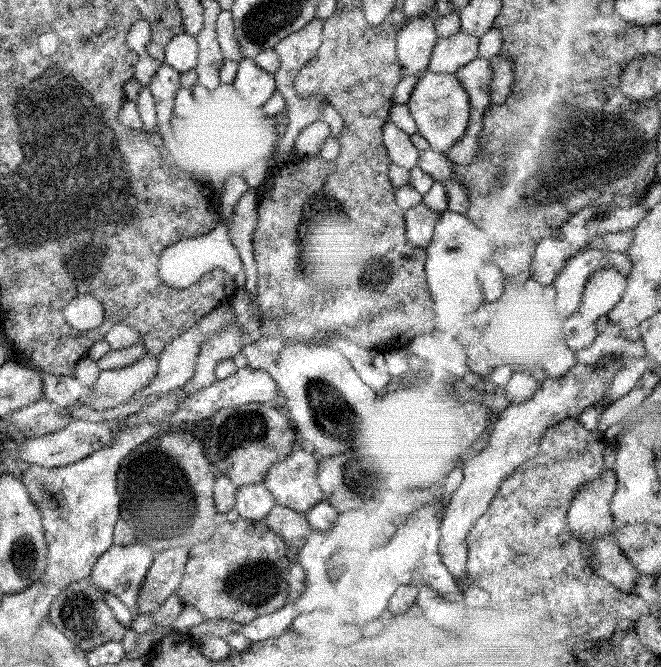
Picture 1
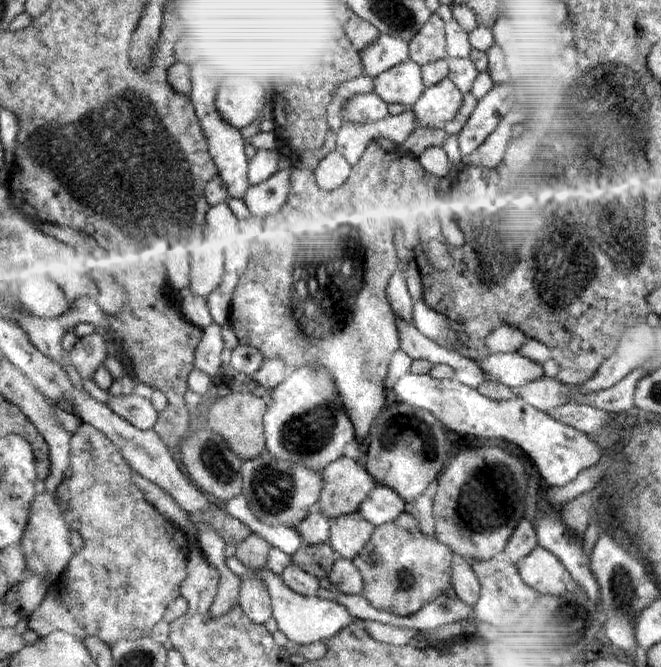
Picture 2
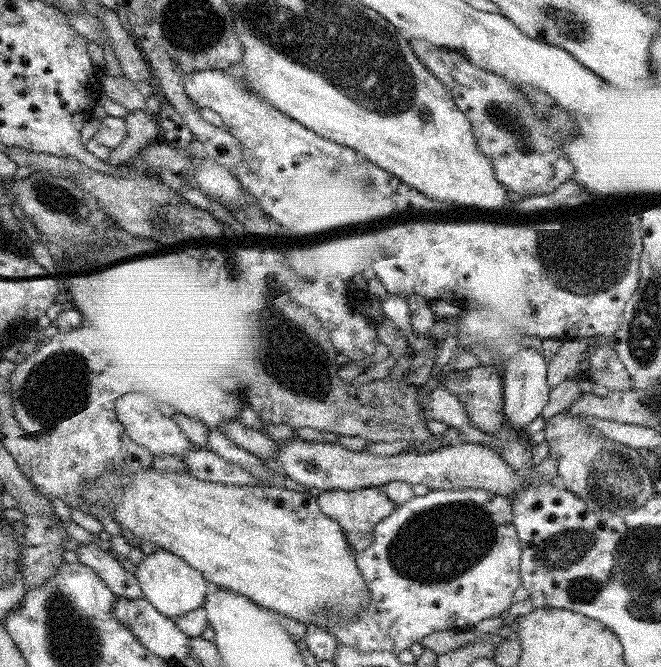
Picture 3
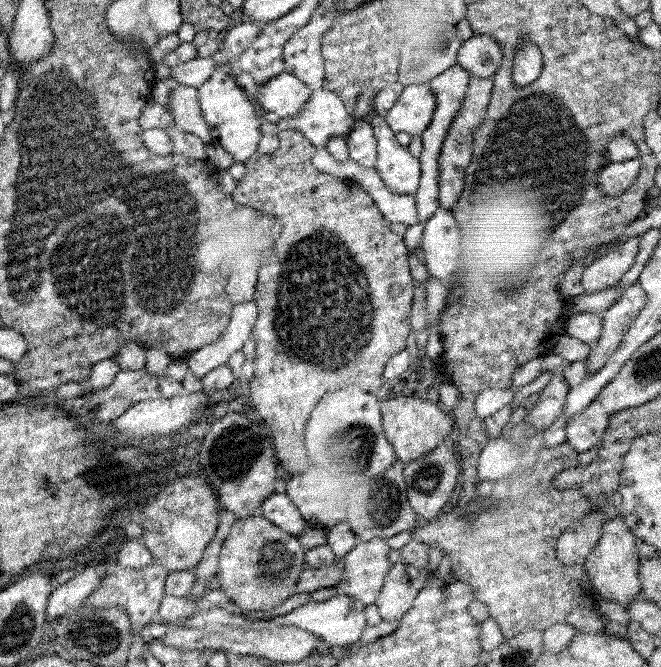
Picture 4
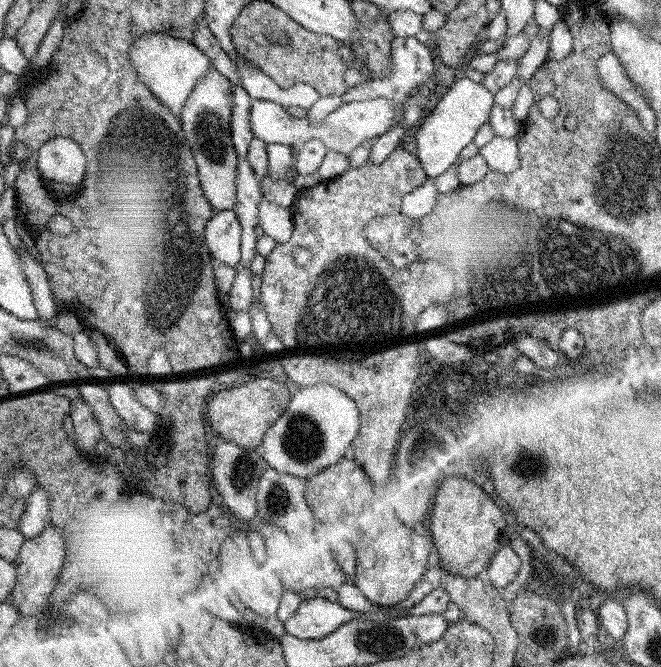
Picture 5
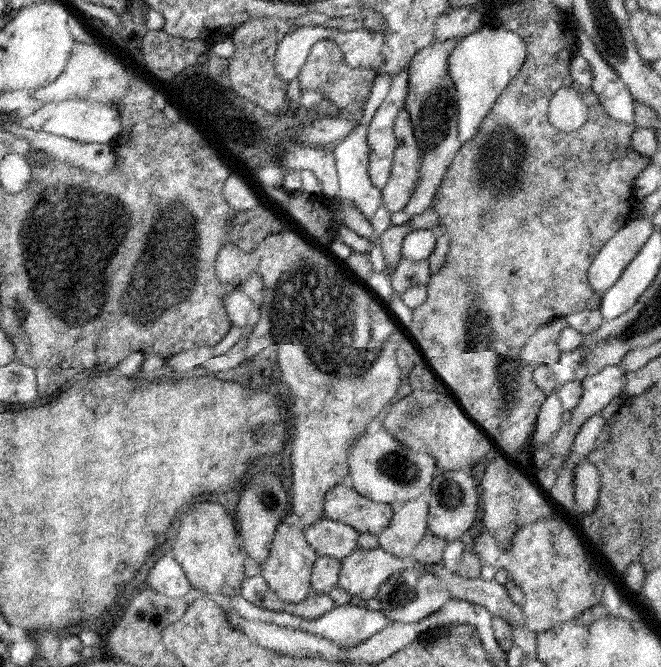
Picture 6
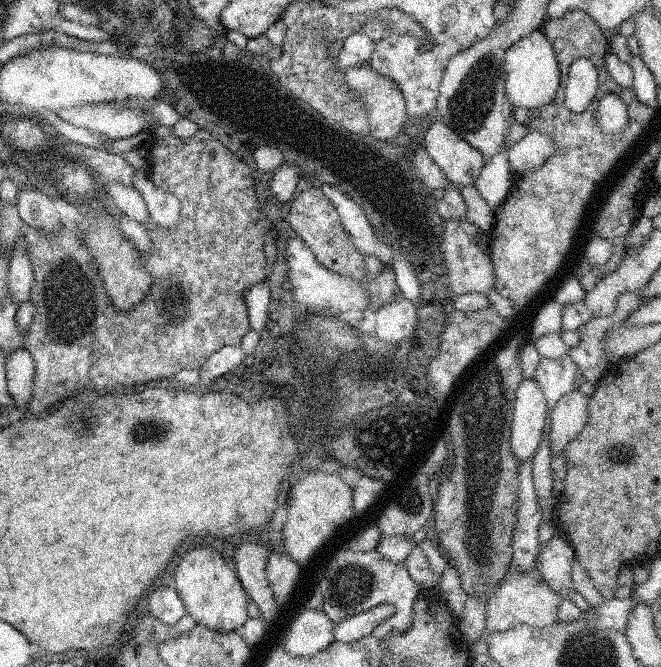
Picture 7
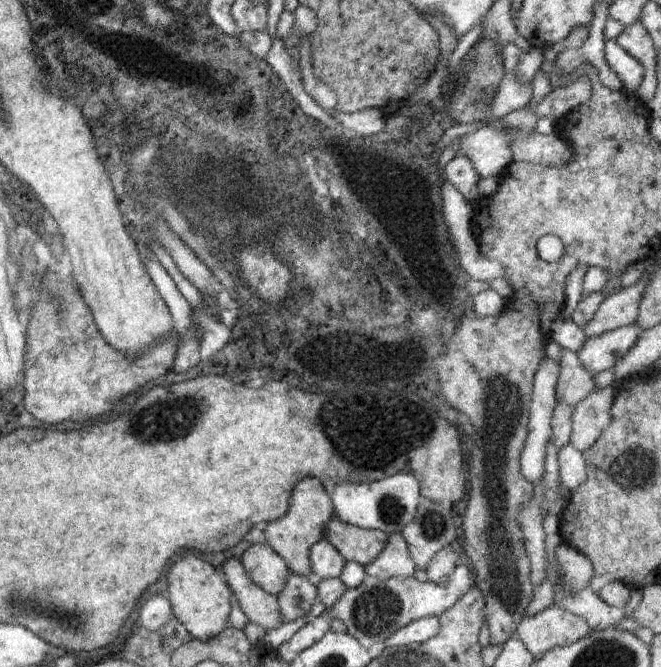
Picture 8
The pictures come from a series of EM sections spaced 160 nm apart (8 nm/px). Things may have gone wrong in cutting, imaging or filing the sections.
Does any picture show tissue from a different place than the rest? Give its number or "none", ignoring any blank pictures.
3

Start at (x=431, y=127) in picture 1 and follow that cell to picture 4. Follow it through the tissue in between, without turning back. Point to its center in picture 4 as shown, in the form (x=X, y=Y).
(x=412, y=114)

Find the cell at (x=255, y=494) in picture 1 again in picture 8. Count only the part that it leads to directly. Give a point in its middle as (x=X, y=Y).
(x=326, y=561)

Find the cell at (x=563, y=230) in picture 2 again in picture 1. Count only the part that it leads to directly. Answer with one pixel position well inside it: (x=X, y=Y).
(x=66, y=202)

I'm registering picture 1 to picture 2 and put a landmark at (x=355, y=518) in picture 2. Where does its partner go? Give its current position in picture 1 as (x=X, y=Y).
(x=293, y=523)

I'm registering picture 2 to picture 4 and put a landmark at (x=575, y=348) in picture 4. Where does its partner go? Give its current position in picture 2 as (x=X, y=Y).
(x=76, y=350)

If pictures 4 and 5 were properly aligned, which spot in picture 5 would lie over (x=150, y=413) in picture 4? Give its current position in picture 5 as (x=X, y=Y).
(x=514, y=393)

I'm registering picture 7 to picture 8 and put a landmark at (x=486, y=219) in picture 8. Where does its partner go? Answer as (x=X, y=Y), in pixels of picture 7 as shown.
(x=508, y=235)

